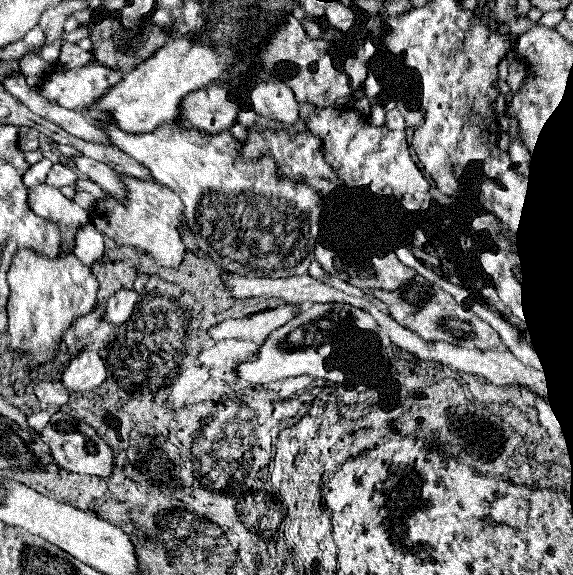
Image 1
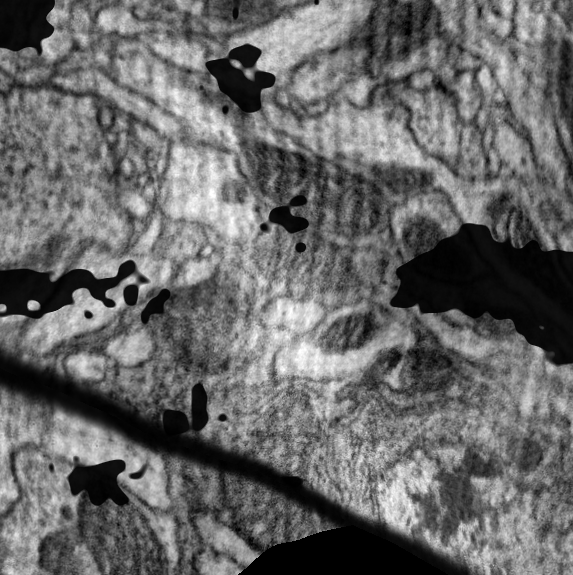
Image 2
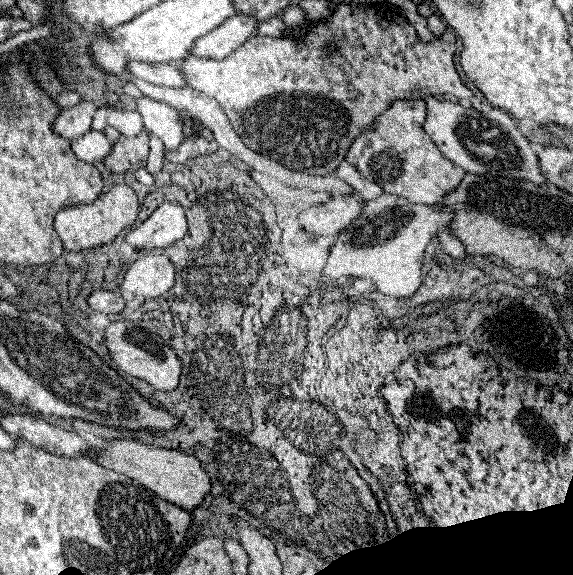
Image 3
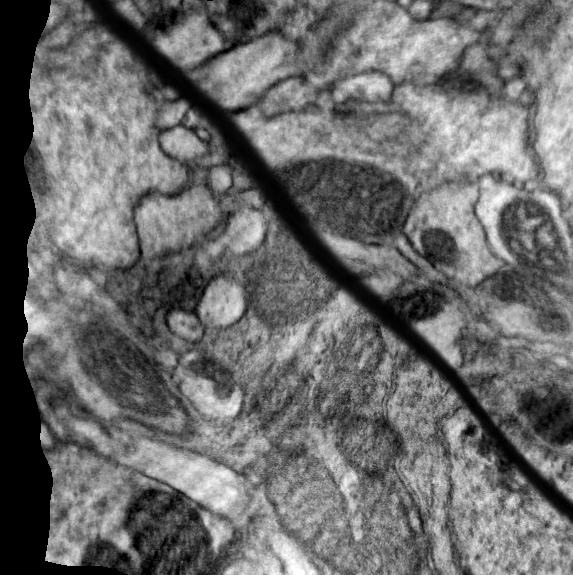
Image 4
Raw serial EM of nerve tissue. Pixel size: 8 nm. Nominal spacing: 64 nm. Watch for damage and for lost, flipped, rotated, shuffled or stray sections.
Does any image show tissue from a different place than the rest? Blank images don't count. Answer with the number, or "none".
none

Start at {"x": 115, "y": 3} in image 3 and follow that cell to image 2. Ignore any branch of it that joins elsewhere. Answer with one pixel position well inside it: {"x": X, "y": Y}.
{"x": 192, "y": 56}

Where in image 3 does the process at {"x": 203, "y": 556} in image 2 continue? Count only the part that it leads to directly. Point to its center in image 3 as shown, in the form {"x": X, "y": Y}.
{"x": 237, "y": 555}

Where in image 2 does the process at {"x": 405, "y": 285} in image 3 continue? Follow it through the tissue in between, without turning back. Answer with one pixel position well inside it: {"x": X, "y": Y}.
{"x": 357, "y": 344}

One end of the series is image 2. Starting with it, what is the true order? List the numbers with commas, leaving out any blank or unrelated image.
2, 1, 4, 3

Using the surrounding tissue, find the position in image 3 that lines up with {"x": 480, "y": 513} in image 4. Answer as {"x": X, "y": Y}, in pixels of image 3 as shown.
{"x": 443, "y": 491}

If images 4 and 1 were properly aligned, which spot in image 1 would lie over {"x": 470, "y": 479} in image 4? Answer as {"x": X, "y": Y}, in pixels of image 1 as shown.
{"x": 358, "y": 540}

